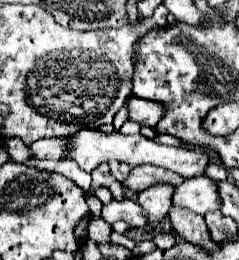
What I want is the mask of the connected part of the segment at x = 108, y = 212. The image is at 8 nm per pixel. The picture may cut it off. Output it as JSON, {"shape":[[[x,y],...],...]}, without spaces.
{"shape":[[[113,199],[111,203],[105,203],[101,209],[101,217],[109,225],[113,225],[115,221],[127,221],[133,227],[145,227],[147,225],[145,211],[139,207],[137,201],[131,201],[131,199],[123,199],[123,201]]]}

